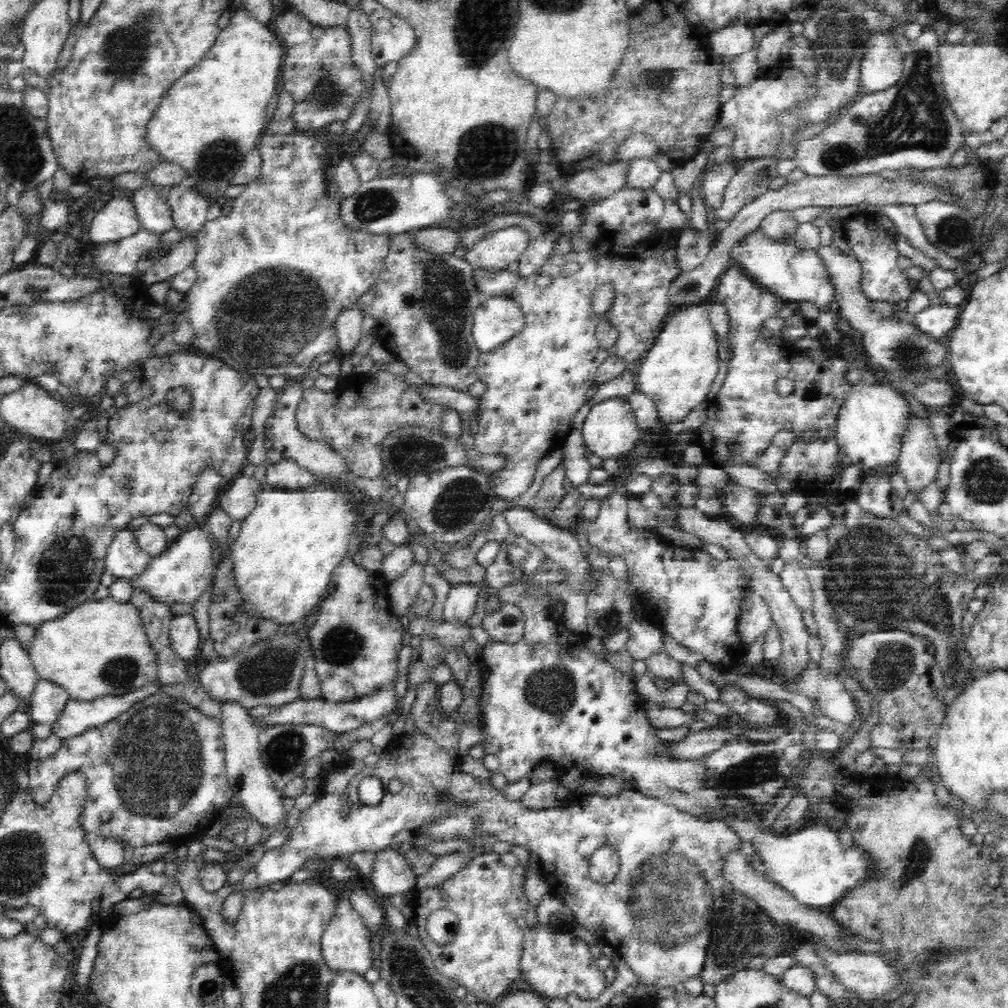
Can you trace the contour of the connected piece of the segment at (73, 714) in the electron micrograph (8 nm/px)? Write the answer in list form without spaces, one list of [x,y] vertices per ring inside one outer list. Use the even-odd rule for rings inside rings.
[[[149,685],[144,689],[124,695],[104,695],[99,699],[88,701],[70,697],[64,702],[64,708],[58,712],[58,716],[50,722],[50,730],[52,734],[61,739],[80,734],[96,724],[104,724],[106,720],[112,720],[116,714],[120,714],[128,706],[132,706],[134,700],[138,700],[146,694],[152,694],[160,687],[161,685]]]

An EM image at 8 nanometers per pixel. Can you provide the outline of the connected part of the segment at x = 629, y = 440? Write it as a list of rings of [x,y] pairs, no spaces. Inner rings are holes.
[[[613,397],[590,406],[588,414],[584,416],[581,429],[582,442],[587,450],[598,456],[600,460],[608,460],[608,458],[624,457],[632,451],[638,442],[641,427],[638,426],[628,401],[623,397]]]

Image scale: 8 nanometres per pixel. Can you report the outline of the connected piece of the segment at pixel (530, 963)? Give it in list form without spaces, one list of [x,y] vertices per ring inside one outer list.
[[[540,925],[535,931],[529,929],[524,938],[521,975],[532,988],[546,994],[550,999],[565,998],[568,992],[574,992],[585,1000],[598,998],[602,990],[610,984],[608,975],[598,967],[596,958],[588,947],[584,940],[570,935],[564,926],[548,929]]]

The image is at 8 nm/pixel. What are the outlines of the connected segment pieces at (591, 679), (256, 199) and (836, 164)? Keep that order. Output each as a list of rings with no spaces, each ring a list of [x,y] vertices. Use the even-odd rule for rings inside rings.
[[[544,553],[544,560],[540,561],[540,564],[537,564],[537,567],[529,574],[524,577],[524,580],[518,579],[517,581],[502,585],[496,589],[496,600],[502,601],[508,604],[516,606],[522,614],[523,617],[523,639],[513,643],[509,642],[500,642],[489,640],[486,644],[483,645],[482,653],[478,658],[476,663],[479,667],[479,674],[482,680],[482,690],[481,690],[481,706],[483,707],[484,713],[486,714],[486,721],[489,725],[489,732],[482,737],[481,744],[485,747],[487,753],[496,754],[500,759],[500,771],[502,774],[505,774],[510,781],[516,782],[518,779],[526,776],[530,766],[540,760],[540,758],[550,758],[557,766],[571,767],[575,763],[576,765],[582,765],[592,772],[597,774],[611,774],[614,776],[620,776],[626,778],[630,782],[636,782],[639,784],[639,789],[642,792],[648,795],[656,795],[674,803],[678,808],[684,811],[690,811],[691,814],[701,815],[703,809],[712,807],[713,805],[721,805],[721,799],[716,795],[716,790],[702,790],[698,788],[697,785],[697,771],[698,760],[694,763],[682,762],[682,763],[668,763],[668,761],[663,761],[662,763],[654,763],[654,761],[644,761],[642,756],[646,750],[654,748],[658,742],[656,737],[652,737],[651,734],[651,723],[647,718],[647,713],[645,707],[646,697],[644,694],[640,694],[641,688],[638,686],[641,685],[641,677],[638,673],[635,673],[634,670],[620,670],[616,668],[610,660],[602,658],[598,654],[598,650],[590,644],[590,637],[592,636],[586,629],[585,630],[576,630],[570,628],[566,624],[566,615],[562,612],[562,601],[560,601],[560,593],[558,593],[558,586],[568,583],[568,578],[570,578],[570,569],[564,567],[560,561],[556,561],[552,555]],[[529,641],[539,641],[543,642],[542,647],[539,649],[531,649],[528,645]]]
[[[264,130],[257,138],[256,149],[260,159],[258,174],[246,183],[246,188],[236,198],[226,197],[222,204],[222,215],[216,220],[205,220],[196,230],[195,236],[198,240],[198,251],[195,262],[192,263],[198,270],[198,280],[186,292],[190,302],[190,308],[186,317],[191,322],[192,328],[196,330],[196,340],[193,347],[203,355],[213,356],[220,359],[232,368],[240,371],[250,372],[253,375],[265,374],[270,377],[274,374],[284,374],[288,378],[307,374],[310,363],[321,353],[337,351],[336,332],[334,320],[336,313],[349,302],[358,299],[366,290],[370,289],[378,280],[379,272],[383,266],[385,256],[389,250],[390,237],[359,231],[353,228],[341,216],[341,206],[335,198],[332,198],[324,186],[324,178],[328,178],[328,162],[321,160],[321,154],[326,150],[327,142],[315,140],[310,136],[282,136],[272,134]]]
[[[924,26],[920,30],[920,34],[916,38],[915,42],[912,44],[912,51],[910,51],[905,58],[905,64],[903,71],[901,72],[900,78],[885,86],[884,88],[869,92],[868,94],[857,99],[856,102],[852,103],[843,110],[834,120],[832,120],[827,127],[816,134],[813,138],[802,140],[800,144],[800,152],[798,156],[792,160],[794,166],[798,167],[805,175],[808,176],[843,176],[848,178],[848,176],[862,176],[877,174],[879,172],[892,172],[892,170],[919,170],[920,172],[938,172],[938,170],[946,170],[949,168],[954,154],[960,150],[960,148],[965,147],[964,135],[962,135],[962,119],[958,117],[958,113],[954,110],[954,107],[950,104],[950,99],[946,95],[946,89],[944,89],[944,79],[942,79],[942,71],[940,71],[940,55],[937,51],[938,40],[936,39],[936,33],[929,26]]]

